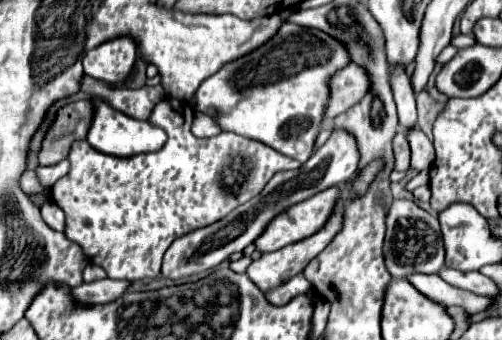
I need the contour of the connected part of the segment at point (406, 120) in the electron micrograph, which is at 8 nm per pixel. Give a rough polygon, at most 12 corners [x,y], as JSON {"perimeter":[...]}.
{"perimeter":[[398,67],[390,75],[400,127],[416,123],[416,95]]}

